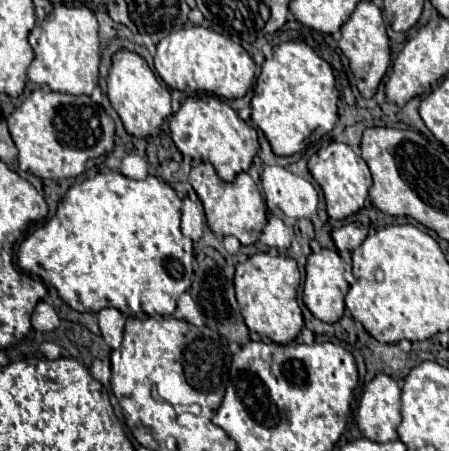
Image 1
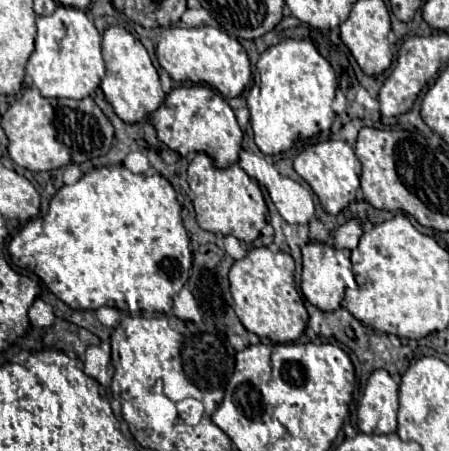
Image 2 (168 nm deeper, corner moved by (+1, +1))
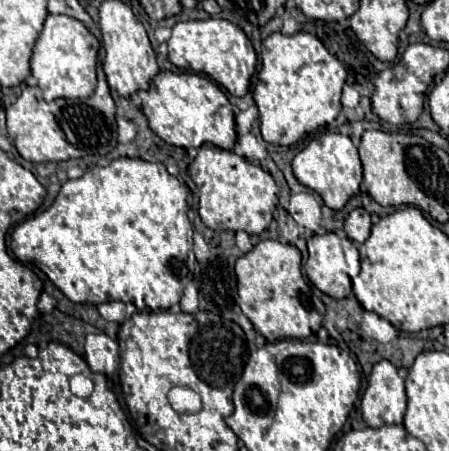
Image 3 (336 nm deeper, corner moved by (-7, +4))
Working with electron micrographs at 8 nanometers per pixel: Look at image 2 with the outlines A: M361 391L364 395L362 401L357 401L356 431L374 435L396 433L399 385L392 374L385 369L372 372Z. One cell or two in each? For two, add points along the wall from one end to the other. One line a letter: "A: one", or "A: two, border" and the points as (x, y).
A: one

